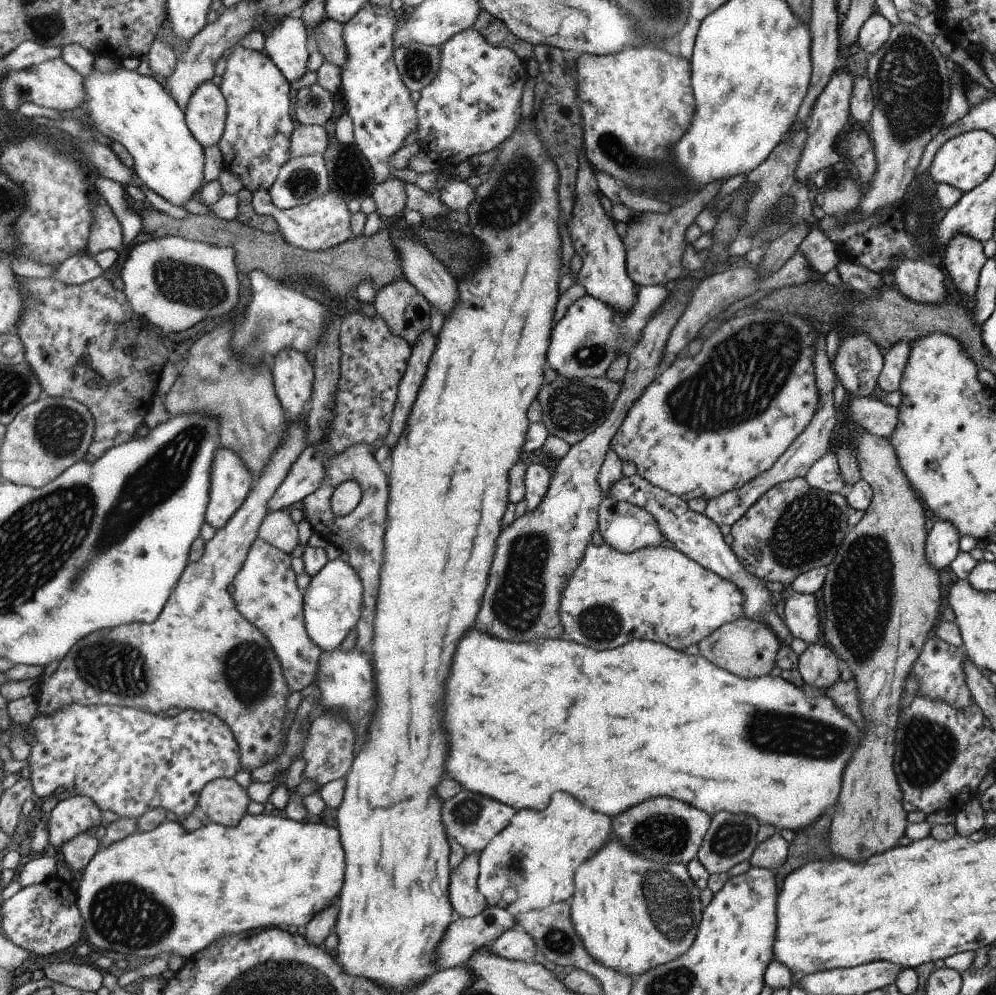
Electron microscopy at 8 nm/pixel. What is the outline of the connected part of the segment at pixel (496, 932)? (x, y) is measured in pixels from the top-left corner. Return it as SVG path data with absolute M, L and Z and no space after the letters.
M487 907L478 916L464 917L456 922L452 922L452 926L448 928L448 936L444 936L444 944L440 944L440 954L436 954L438 956L438 971L465 964L472 958L472 954L476 950L480 950L486 944L491 944L504 932L517 925L516 915L508 913L508 910L503 910L499 907Z

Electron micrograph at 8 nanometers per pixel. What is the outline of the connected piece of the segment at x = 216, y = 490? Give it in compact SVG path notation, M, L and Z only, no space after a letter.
M218 448L216 466L212 464L211 496L205 522L216 530L226 527L247 500L250 482L252 476L244 460L230 448Z

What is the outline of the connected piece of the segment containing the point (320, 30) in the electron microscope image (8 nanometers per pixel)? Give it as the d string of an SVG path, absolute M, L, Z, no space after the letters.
M328 18L324 22L320 22L318 28L307 32L311 49L318 48L318 52L324 56L324 61L335 64L341 70L348 58L343 32L344 23L335 22Z

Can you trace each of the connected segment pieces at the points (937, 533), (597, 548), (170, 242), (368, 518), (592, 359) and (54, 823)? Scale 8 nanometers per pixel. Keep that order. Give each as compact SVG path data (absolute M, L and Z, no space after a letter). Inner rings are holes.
M934 518L932 528L927 532L925 550L928 564L939 572L950 565L960 551L962 534L948 522Z
M591 543L562 592L559 615L565 640L576 640L594 649L614 649L639 639L660 642L676 651L685 651L707 639L725 623L747 618L743 607L744 593L738 586L703 568L670 544L622 553L605 543Z
M172 236L153 238L148 242L129 247L123 252L126 260L120 273L122 292L131 310L152 326L157 327L163 336L170 332L180 332L193 326L200 326L206 318L228 314L236 306L240 288L238 288L238 276L236 276L236 266L234 266L233 248L218 248L204 242Z
M356 444L336 454L333 460L324 460L324 480L320 488L316 488L313 494L302 500L302 512L304 519L313 534L319 535L329 544L344 551L349 555L349 564L356 564L360 568L360 576L364 576L364 584L368 584L368 612L364 612L364 624L360 624L360 632L357 637L357 647L364 652L370 653L369 642L373 638L373 620L376 616L376 602L380 586L380 566L383 562L383 534L382 524L386 520L386 504L388 504L388 488L386 488L386 467L376 462L374 448L368 444ZM356 480L360 484L361 500L354 512L347 516L336 516L330 508L330 498L334 490L346 482Z
M664 286L638 287L634 306L628 312L620 312L590 294L576 300L566 316L556 324L553 332L556 334L552 340L552 352L548 352L548 362L554 368L554 372L566 378L602 378L612 360L618 354L630 355L632 348L638 344L642 330L646 324L654 318L654 314L662 308L662 304L668 300L668 288Z
M76 795L59 801L48 814L48 847L59 851L64 842L100 826L101 810L90 796Z

